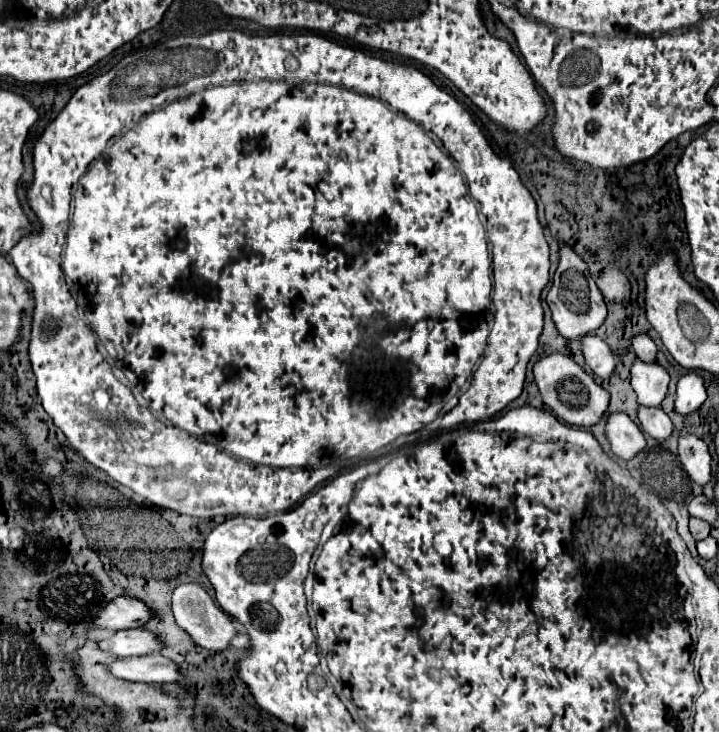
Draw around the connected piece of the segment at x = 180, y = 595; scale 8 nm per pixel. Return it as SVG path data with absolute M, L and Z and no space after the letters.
M187 583L187 585L175 587L175 591L173 591L173 615L175 615L177 625L181 629L185 629L197 645L211 649L211 651L227 649L233 635L235 635L233 621L213 603L213 599L207 595L207 591L197 583Z

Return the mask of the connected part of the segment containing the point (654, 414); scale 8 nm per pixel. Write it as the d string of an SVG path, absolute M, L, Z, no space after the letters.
M639 405L637 417L639 417L639 423L641 423L643 431L647 431L657 441L665 441L673 433L673 423L667 417L667 413L661 411L661 407L651 409L651 407Z

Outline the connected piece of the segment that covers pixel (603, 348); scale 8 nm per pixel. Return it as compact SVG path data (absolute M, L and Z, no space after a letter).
M597 335L583 337L581 353L583 353L583 359L585 359L587 367L601 379L607 379L617 365L617 355L611 353L609 345Z

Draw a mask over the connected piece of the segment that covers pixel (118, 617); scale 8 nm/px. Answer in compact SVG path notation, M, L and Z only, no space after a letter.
M115 597L105 603L103 609L93 619L95 629L133 629L141 627L145 621L153 617L153 611L131 597Z

